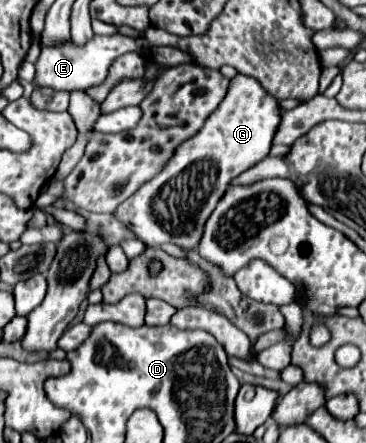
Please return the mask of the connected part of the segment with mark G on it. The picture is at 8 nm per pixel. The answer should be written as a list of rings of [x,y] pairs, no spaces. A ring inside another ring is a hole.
[[[236,75],[220,107],[206,119],[204,127],[182,143],[164,171],[144,183],[116,211],[116,217],[132,229],[146,245],[174,243],[192,249],[200,243],[204,223],[226,193],[230,179],[250,169],[270,153],[272,137],[280,123],[280,105],[256,79]]]

